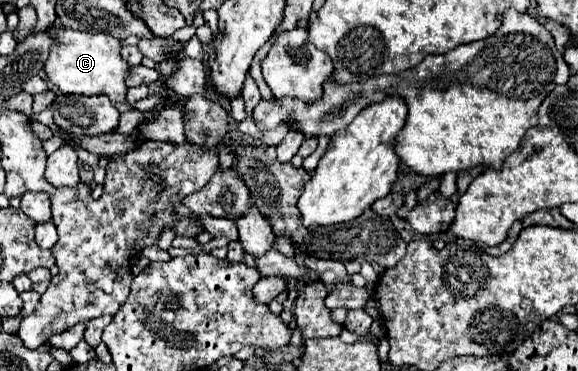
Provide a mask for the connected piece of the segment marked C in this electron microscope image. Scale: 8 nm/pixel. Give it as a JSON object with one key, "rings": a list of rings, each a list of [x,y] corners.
{"rings":[[[51,26],[47,30],[53,38],[55,44],[49,52],[49,58],[43,66],[47,78],[63,92],[63,94],[85,94],[85,96],[93,96],[93,94],[105,94],[109,96],[111,102],[123,102],[125,94],[127,94],[127,84],[125,84],[125,76],[127,76],[127,62],[121,58],[119,48],[121,42],[109,34],[93,34],[93,32],[81,32],[81,30],[71,30],[71,28],[61,28],[61,26]]]}

